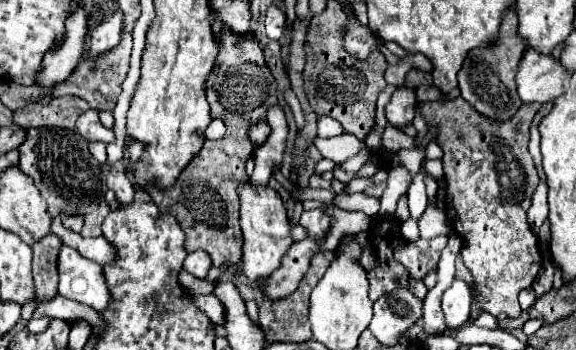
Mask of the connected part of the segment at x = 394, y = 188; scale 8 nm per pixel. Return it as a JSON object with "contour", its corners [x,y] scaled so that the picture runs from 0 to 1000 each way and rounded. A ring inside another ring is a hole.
{"contour":[[[701,469],[688,474],[677,486],[674,497],[674,537],[667,543],[660,577],[663,577],[663,594],[660,594],[660,611],[663,617],[684,617],[684,594],[688,594],[688,577],[698,554],[705,554],[708,531],[715,526],[715,503],[708,491],[708,480]]]}

